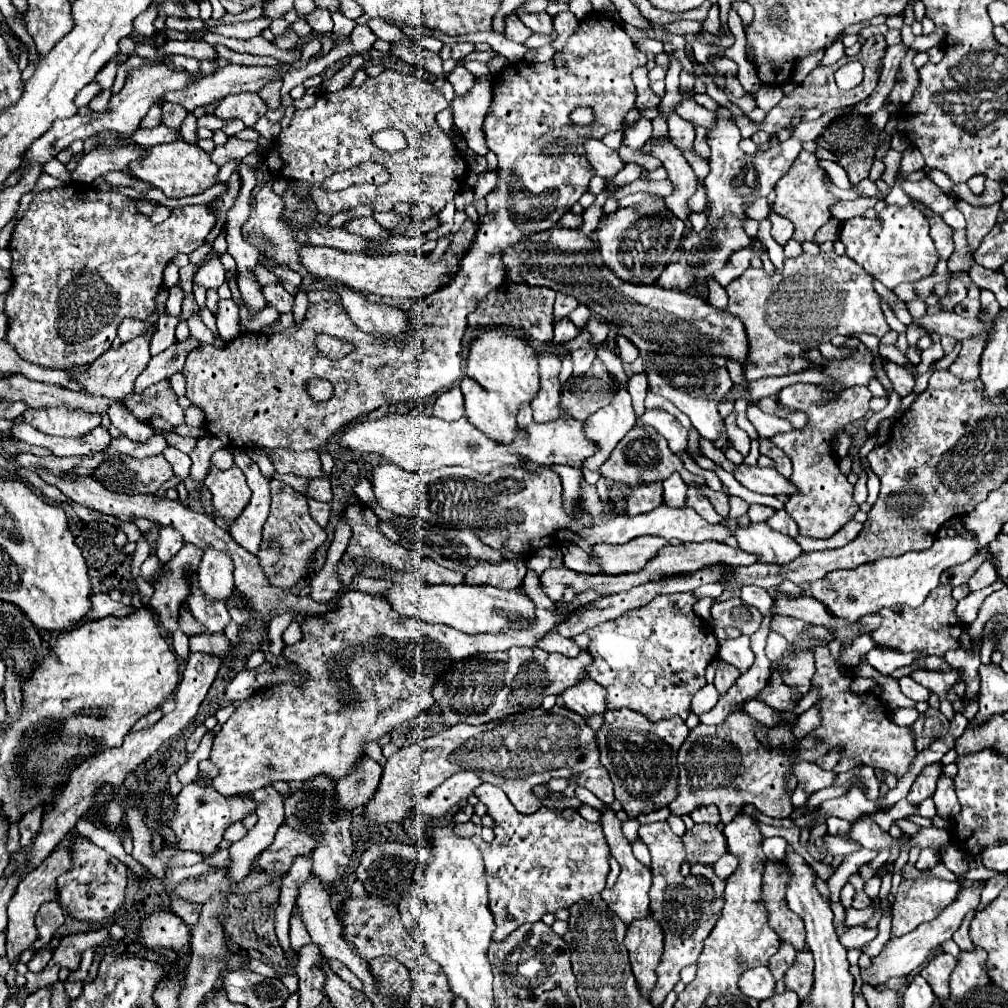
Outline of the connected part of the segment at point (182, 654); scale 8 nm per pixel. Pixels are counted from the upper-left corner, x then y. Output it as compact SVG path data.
M176 631L176 635L172 635L172 651L182 659L182 661L188 661L188 637L182 633L182 631Z

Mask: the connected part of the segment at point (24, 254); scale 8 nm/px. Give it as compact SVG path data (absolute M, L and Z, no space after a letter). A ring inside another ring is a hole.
M68 183L64 187L58 187L58 189L50 189L50 191L42 191L42 193L36 193L28 211L24 213L24 217L18 221L14 233L12 233L12 239L10 239L10 245L8 245L8 251L12 255L12 289L10 293L6 295L6 315L8 315L8 333L6 333L6 343L10 343L18 355L30 363L36 363L40 367L46 367L46 369L72 369L72 367L82 367L82 365L88 365L92 361L96 361L104 351L108 351L112 347L112 341L116 337L116 329L118 325L122 323L124 317L134 317L134 319L146 319L154 313L154 307L156 307L156 293L158 289L162 287L162 271L164 267L170 263L170 259L178 253L186 253L190 255L194 249L198 249L204 239L208 237L208 233L212 231L214 223L216 223L216 217L210 215L210 209L206 205L188 205L188 207L178 207L170 213L170 217L160 223L160 225L154 225L146 215L140 215L134 207L134 201L128 201L128 203L122 203L120 207L112 207L112 197L114 193L102 193L98 191L96 187L92 185L84 185L84 183Z

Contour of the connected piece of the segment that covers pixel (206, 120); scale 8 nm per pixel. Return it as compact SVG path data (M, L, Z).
M205 114L201 118L197 119L198 127L204 127L212 131L219 130L224 125L224 120L218 118L214 114Z

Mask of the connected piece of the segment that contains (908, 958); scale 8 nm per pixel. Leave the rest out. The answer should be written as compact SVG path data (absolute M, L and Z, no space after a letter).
M982 883L978 889L964 889L964 891L960 893L960 897L958 897L954 903L950 903L934 921L922 923L922 925L916 927L914 931L910 931L910 933L906 933L906 935L902 935L902 937L890 939L890 941L884 945L884 949L880 951L880 955L872 959L872 965L866 967L866 969L860 969L862 981L868 983L870 987L878 987L878 985L884 985L884 983L886 983L888 979L892 979L892 977L906 977L906 975L910 975L916 967L924 965L926 959L930 957L930 953L940 947L940 943L952 939L952 935L954 935L954 931L960 927L964 915L966 915L968 911L976 911L976 903L980 903L980 891L982 891L982 889L984 889L984 883Z

